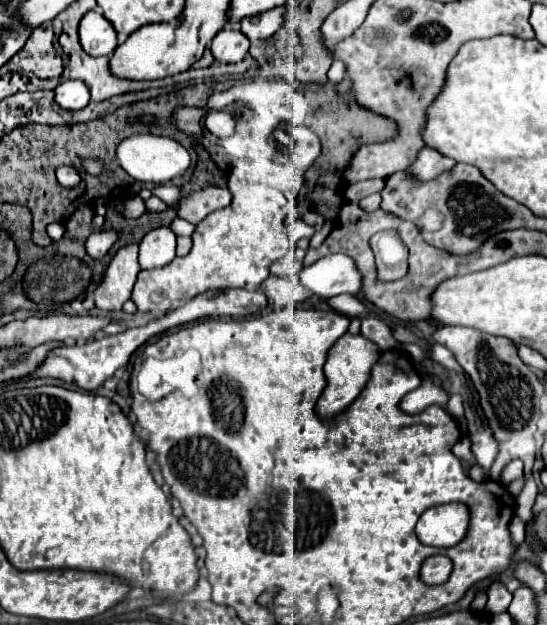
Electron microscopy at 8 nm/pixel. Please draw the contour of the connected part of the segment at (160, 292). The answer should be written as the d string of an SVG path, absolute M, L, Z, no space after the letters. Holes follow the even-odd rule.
M245 189L235 193L229 207L207 215L193 233L193 247L189 255L175 257L169 265L149 271L139 271L137 283L131 293L131 301L139 311L161 311L167 313L175 301L187 301L209 289L257 289L269 277L269 265L281 259L289 251L285 233L287 201L275 189ZM269 231L277 235L277 255L269 255Z

